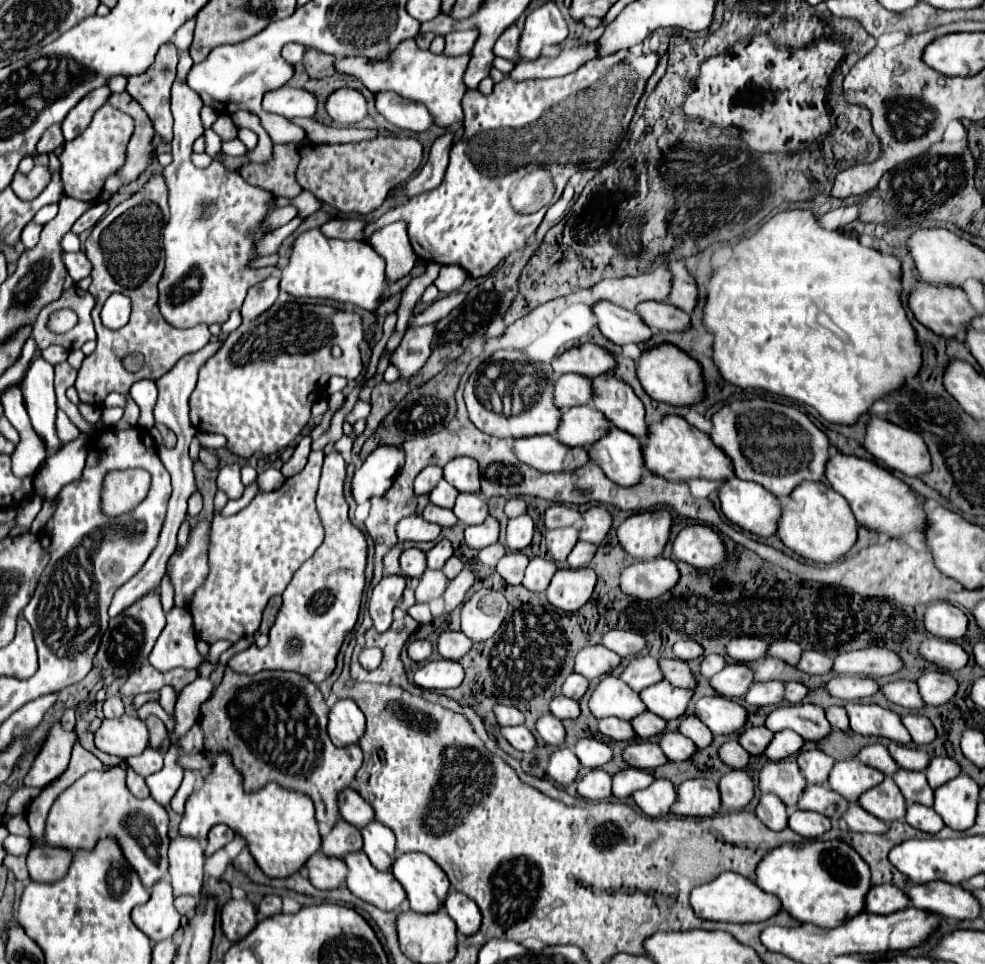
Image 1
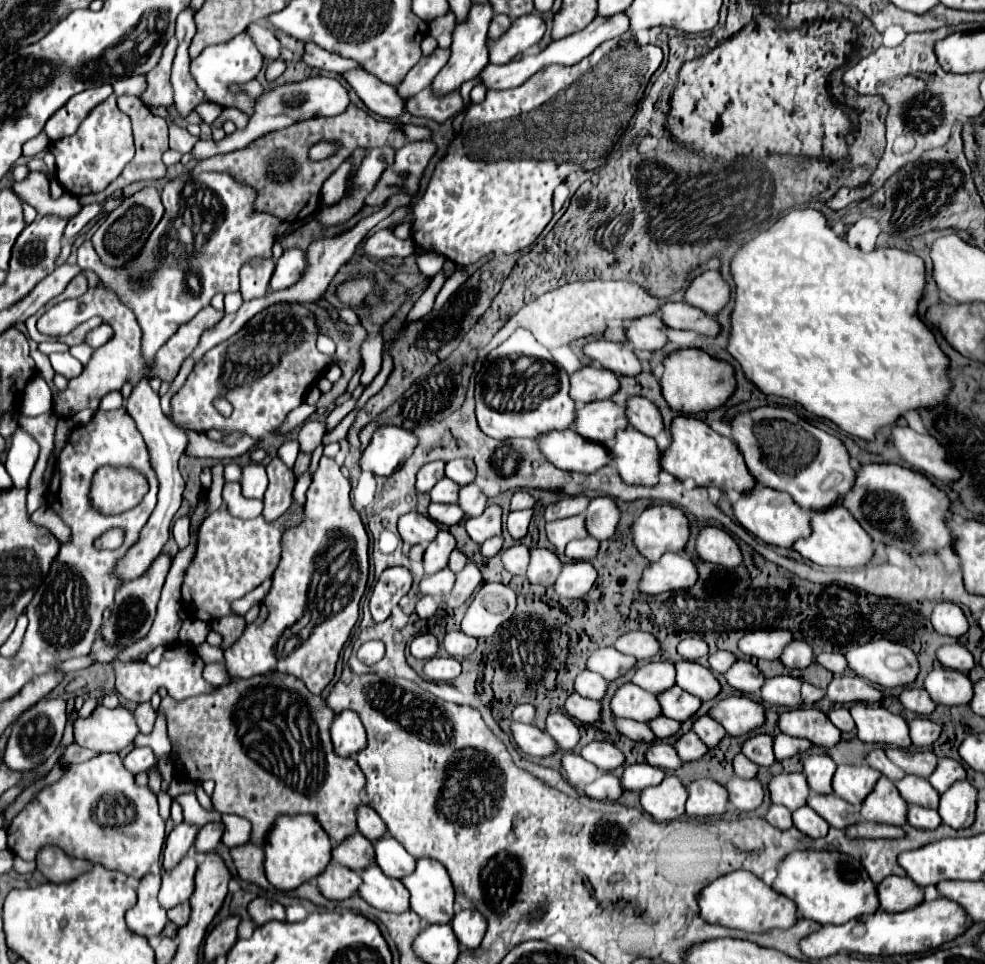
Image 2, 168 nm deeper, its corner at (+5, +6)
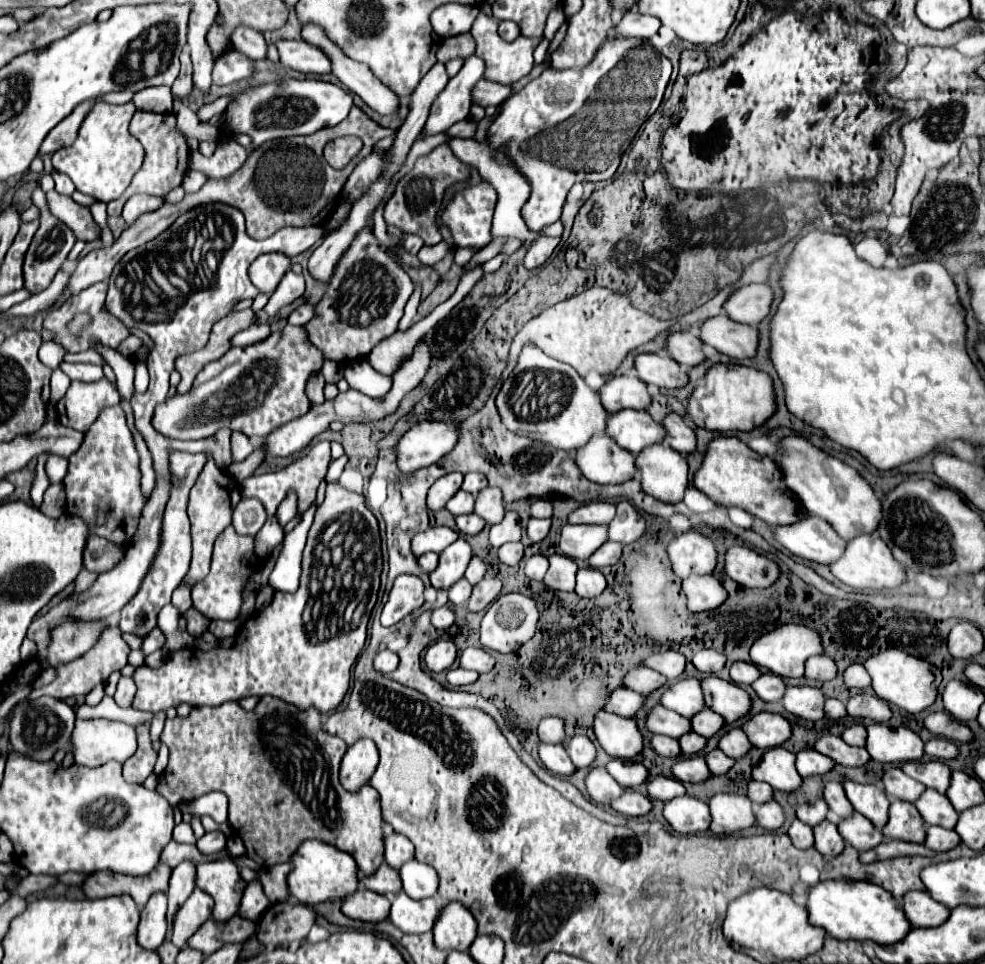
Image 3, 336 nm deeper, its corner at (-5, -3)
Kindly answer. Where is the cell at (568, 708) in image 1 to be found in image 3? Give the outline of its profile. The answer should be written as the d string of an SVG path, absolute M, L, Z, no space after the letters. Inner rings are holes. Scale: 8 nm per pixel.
M598 711L594 717L594 735L610 757L632 759L642 751L642 735L630 717Z

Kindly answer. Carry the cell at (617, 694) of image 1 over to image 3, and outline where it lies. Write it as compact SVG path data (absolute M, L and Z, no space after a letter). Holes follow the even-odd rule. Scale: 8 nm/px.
M654 705L646 715L646 729L650 733L662 733L662 735L678 739L680 735L684 735L684 731L688 731L692 727L690 727L690 719L686 719L674 711L668 711L662 705Z

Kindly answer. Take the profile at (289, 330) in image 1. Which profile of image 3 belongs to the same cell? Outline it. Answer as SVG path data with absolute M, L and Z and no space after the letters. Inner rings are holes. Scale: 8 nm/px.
M286 323L282 331L272 331L264 341L258 341L248 347L232 347L228 353L224 353L220 359L208 363L196 379L188 393L174 395L172 399L166 399L160 407L154 411L152 425L156 425L156 431L172 437L172 439L204 439L214 435L218 429L232 429L240 431L248 437L264 437L270 435L274 429L282 427L284 423L302 417L308 413L310 401L306 397L306 383L308 379L322 369L324 355L320 349L316 349L308 341L308 333L304 333L304 327L294 327Z

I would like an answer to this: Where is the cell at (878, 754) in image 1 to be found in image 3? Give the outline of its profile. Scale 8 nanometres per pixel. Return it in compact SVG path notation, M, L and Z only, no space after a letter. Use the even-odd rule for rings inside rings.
M888 767L884 771L884 777L882 777L882 783L884 783L884 789L886 789L886 795L892 797L892 799L906 799L906 801L916 801L922 791L926 789L922 783L918 783L916 779L904 775L898 767Z

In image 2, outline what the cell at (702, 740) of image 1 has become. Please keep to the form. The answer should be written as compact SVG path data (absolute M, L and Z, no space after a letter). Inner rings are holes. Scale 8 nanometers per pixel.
M710 716L698 718L698 720L694 722L694 732L696 732L698 738L700 738L706 746L710 746L710 748L718 746L718 742L726 736L726 730L724 730L718 722L714 722L714 718L710 718Z

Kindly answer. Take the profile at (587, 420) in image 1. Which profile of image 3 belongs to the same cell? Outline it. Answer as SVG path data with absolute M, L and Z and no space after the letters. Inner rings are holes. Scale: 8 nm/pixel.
M622 409L608 415L606 435L614 439L622 449L638 455L644 447L664 437L664 427L656 423L646 411Z

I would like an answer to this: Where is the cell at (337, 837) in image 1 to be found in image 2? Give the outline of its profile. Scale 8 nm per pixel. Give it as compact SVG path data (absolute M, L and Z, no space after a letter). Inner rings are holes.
M358 832L346 842L334 846L332 860L334 864L342 864L354 872L362 872L366 866L374 864L374 846Z

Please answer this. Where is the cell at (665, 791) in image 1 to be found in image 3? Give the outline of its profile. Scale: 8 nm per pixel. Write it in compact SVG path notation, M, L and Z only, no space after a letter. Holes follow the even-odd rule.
M680 795L664 803L664 819L676 833L704 833L708 831L708 805L690 795Z

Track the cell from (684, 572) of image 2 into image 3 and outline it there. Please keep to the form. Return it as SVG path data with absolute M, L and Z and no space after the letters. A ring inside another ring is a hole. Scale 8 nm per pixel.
M690 575L682 581L682 591L688 597L690 611L712 611L726 599L722 583L712 575Z

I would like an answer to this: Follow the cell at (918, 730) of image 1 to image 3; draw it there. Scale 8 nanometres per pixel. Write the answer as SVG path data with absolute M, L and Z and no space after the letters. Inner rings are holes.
M932 737L932 739L926 743L924 751L926 751L928 755L932 755L932 757L938 757L938 759L954 759L954 757L958 755L956 743L952 743L952 741L946 739L946 737Z

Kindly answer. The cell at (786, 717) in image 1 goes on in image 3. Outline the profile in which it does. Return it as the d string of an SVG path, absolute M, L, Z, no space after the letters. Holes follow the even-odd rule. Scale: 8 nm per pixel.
M826 733L820 739L816 739L814 749L818 753L830 757L834 763L848 765L848 767L864 765L870 759L870 755L864 747L852 747L852 745L844 743L844 739L840 735L832 735L832 733Z

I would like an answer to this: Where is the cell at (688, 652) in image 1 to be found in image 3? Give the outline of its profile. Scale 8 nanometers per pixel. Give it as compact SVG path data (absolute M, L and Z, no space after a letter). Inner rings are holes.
M704 649L704 651L698 651L692 659L694 667L702 673L716 673L724 667L726 663L726 655L714 651L714 649Z

